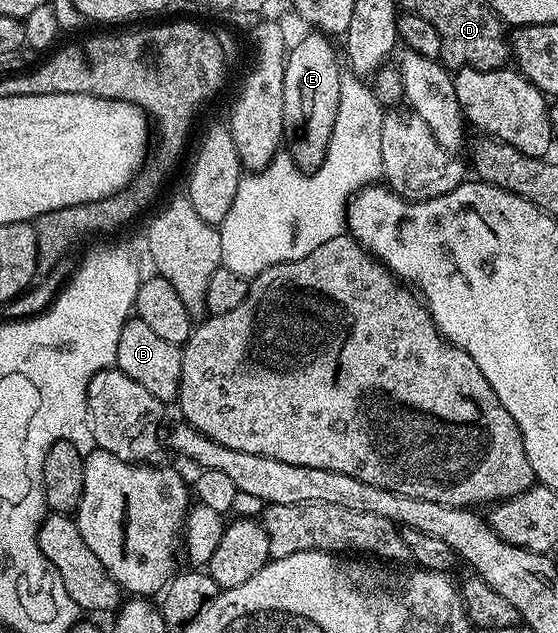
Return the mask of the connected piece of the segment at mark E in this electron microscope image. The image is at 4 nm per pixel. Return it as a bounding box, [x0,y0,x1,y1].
[284,31,342,169]

